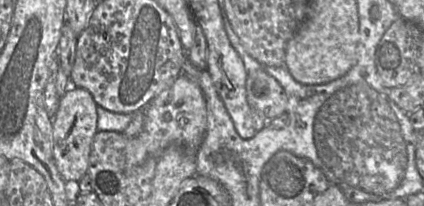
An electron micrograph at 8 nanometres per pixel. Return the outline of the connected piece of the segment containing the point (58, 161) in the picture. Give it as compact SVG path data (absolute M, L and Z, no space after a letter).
M73 85L60 98L58 109L52 118L53 162L61 176L70 184L77 184L87 174L92 141L98 131L97 104L85 89Z

